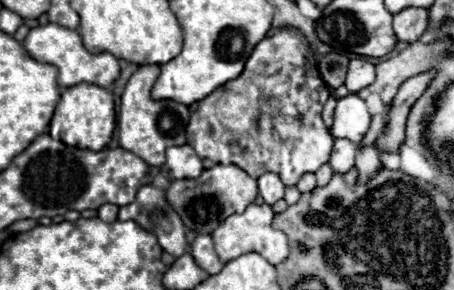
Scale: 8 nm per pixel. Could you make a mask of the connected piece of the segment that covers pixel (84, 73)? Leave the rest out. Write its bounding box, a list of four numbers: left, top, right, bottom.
[24,24,120,88]

